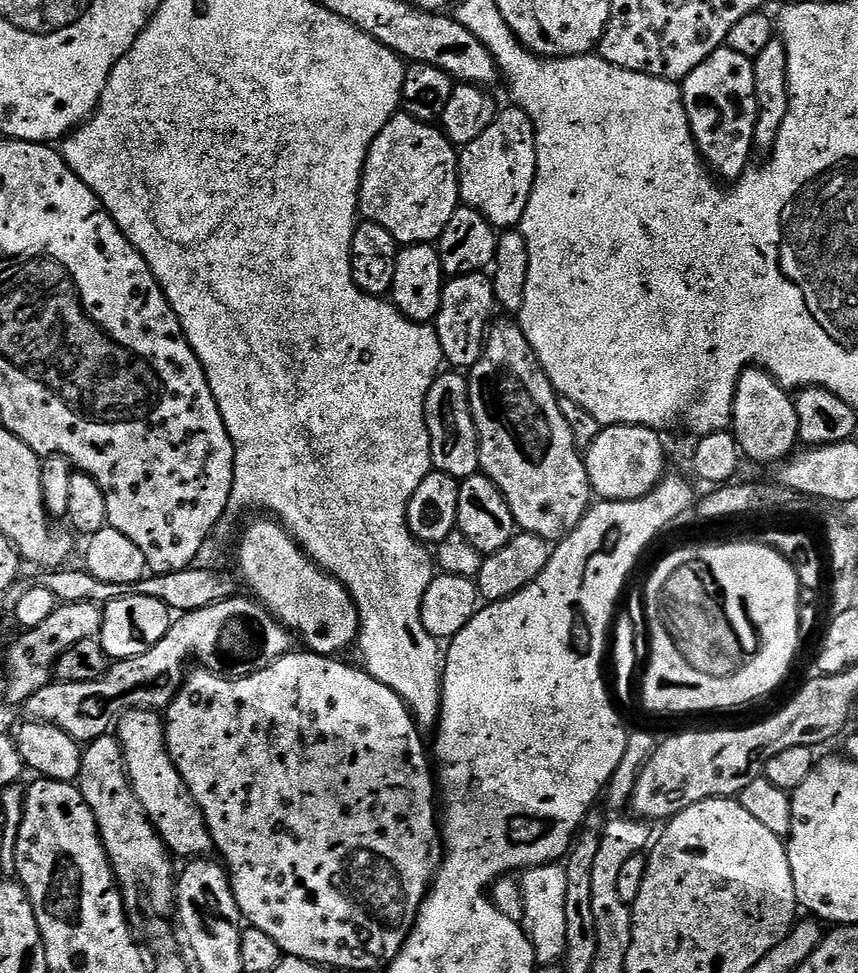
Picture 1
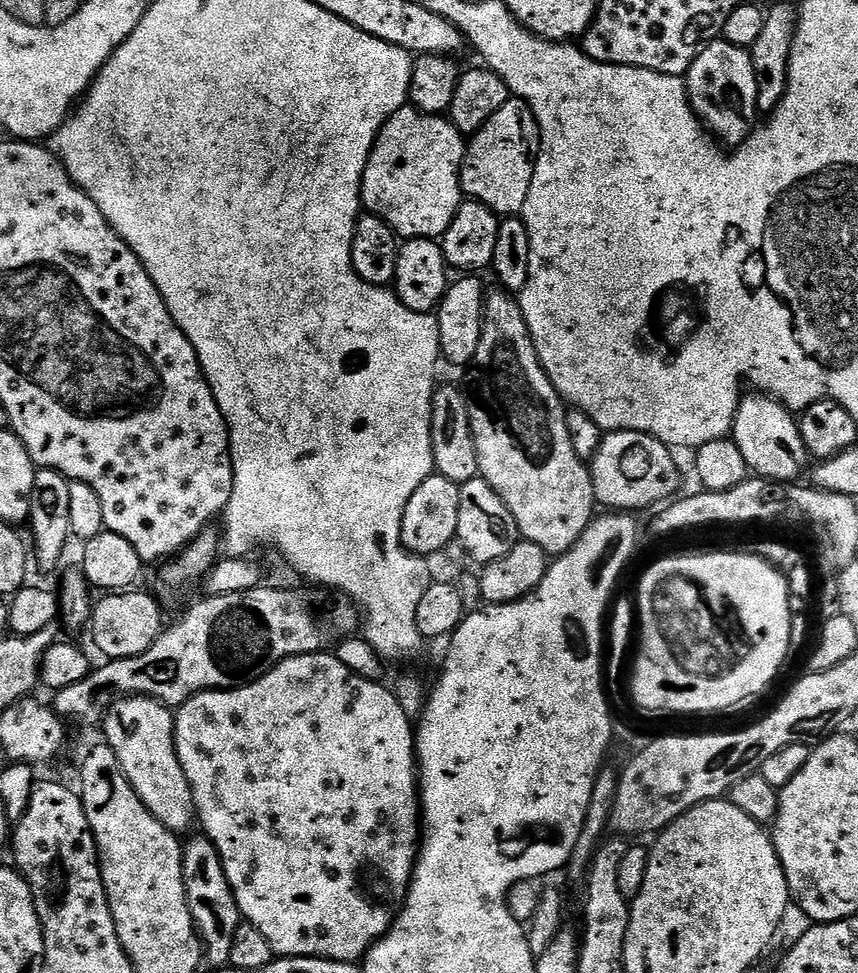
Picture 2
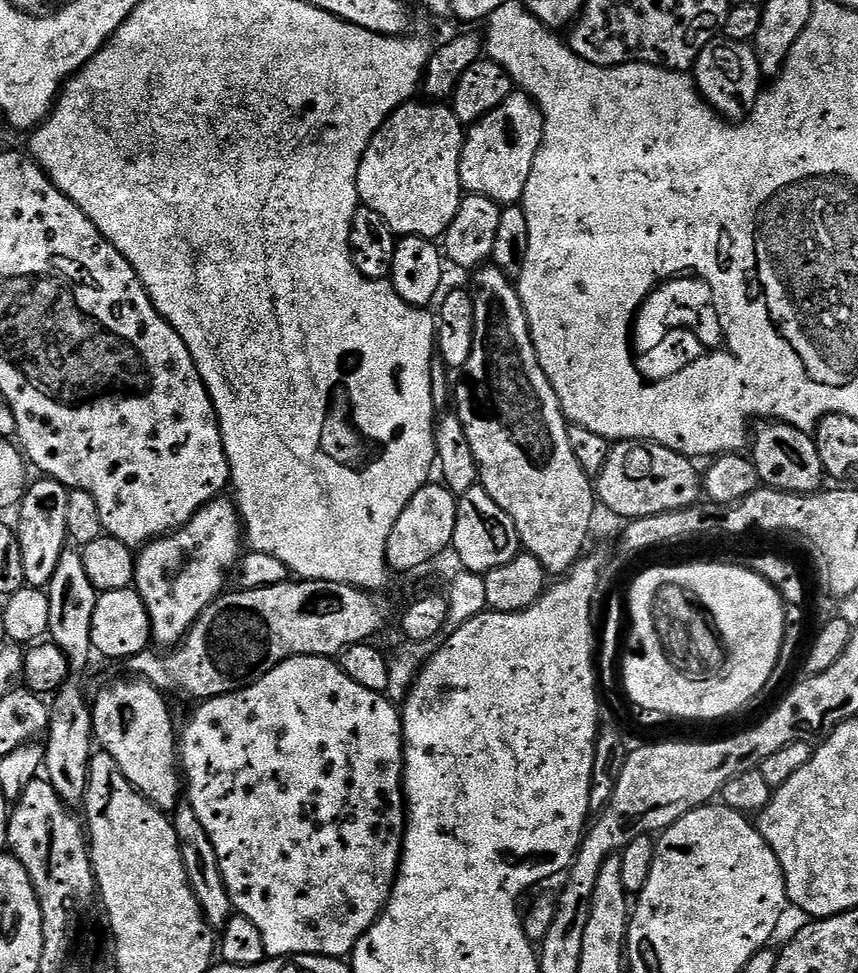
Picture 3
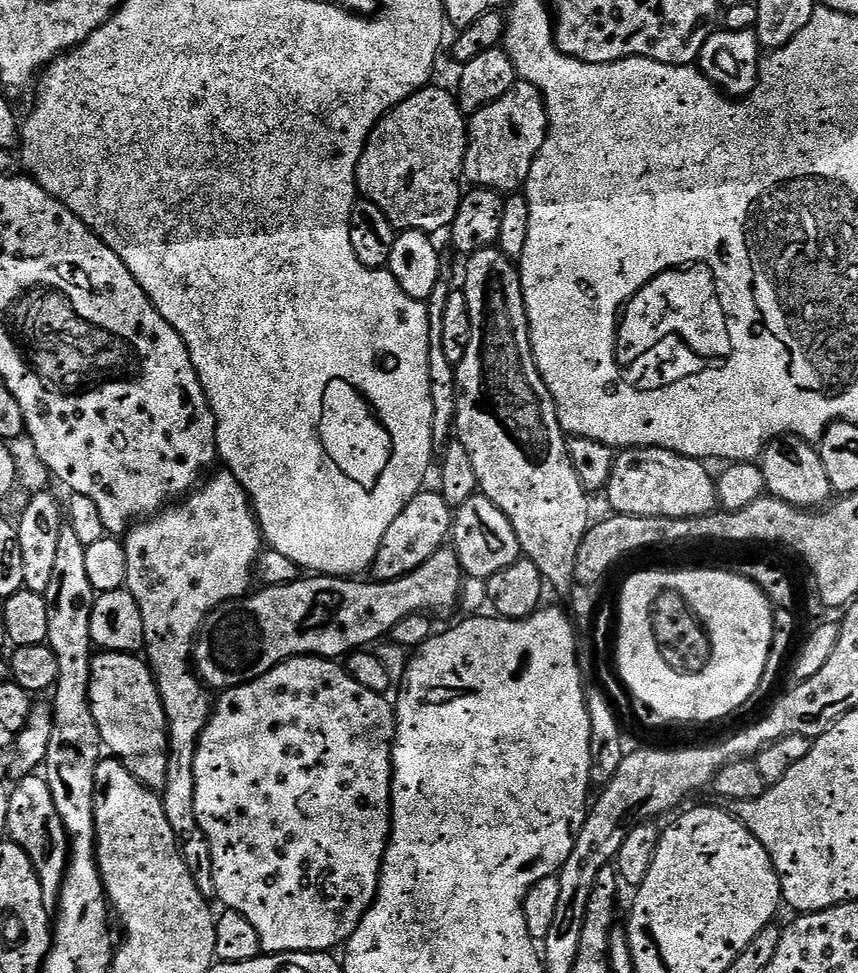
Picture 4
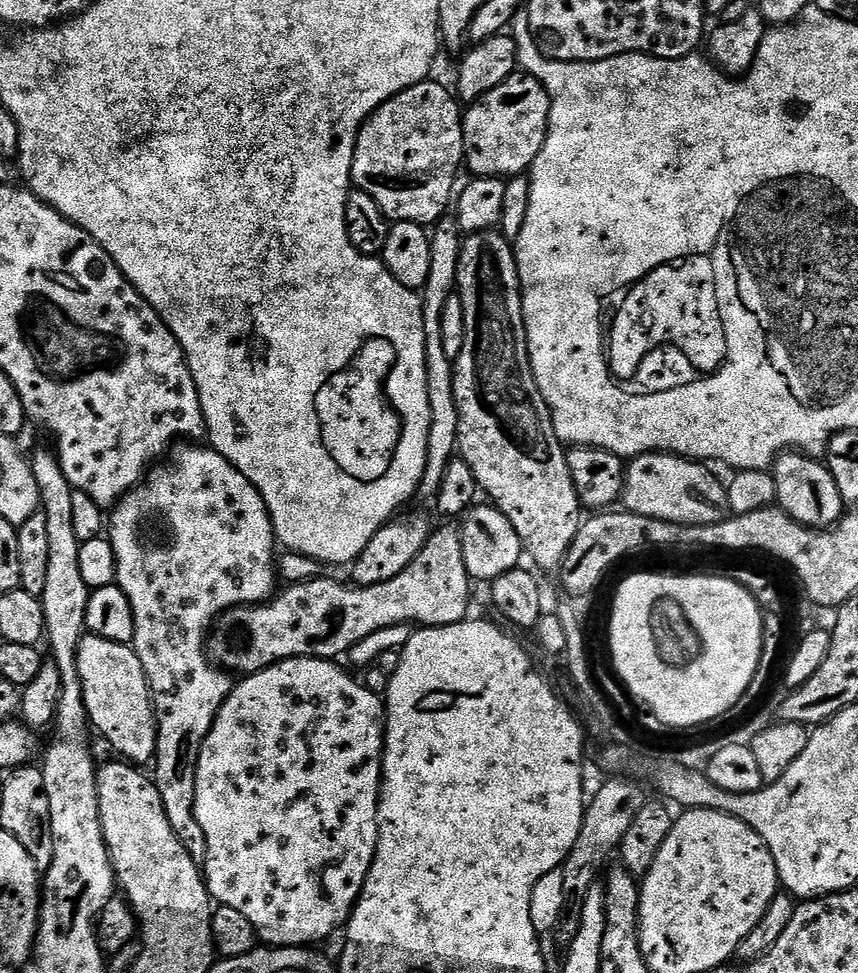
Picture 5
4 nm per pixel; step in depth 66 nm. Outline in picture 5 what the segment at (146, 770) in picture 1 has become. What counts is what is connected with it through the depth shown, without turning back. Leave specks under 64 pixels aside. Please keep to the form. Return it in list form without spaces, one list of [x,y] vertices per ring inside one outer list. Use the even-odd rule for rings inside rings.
[[[85,634],[78,646],[77,668],[91,727],[104,735],[105,742],[120,755],[117,757],[136,766],[151,765],[156,758],[156,712],[152,709],[152,691],[148,688],[135,648],[131,644],[119,644],[101,636]]]

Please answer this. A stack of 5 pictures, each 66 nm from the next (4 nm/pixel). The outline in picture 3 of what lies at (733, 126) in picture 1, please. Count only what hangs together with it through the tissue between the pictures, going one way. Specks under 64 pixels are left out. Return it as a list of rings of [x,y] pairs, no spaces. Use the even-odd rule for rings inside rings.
[[[717,38],[709,42],[696,60],[694,79],[705,102],[729,122],[743,120],[751,112],[752,105],[762,91],[762,77],[755,47],[743,40]]]

